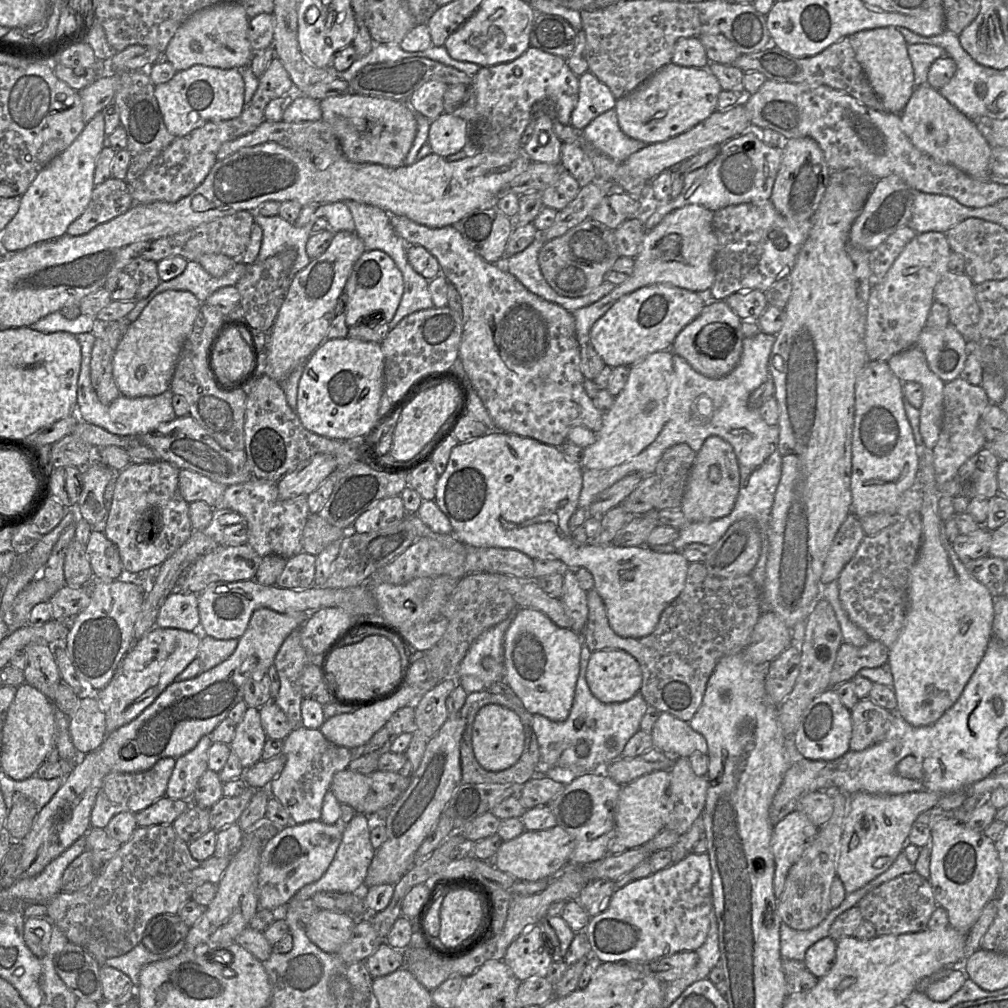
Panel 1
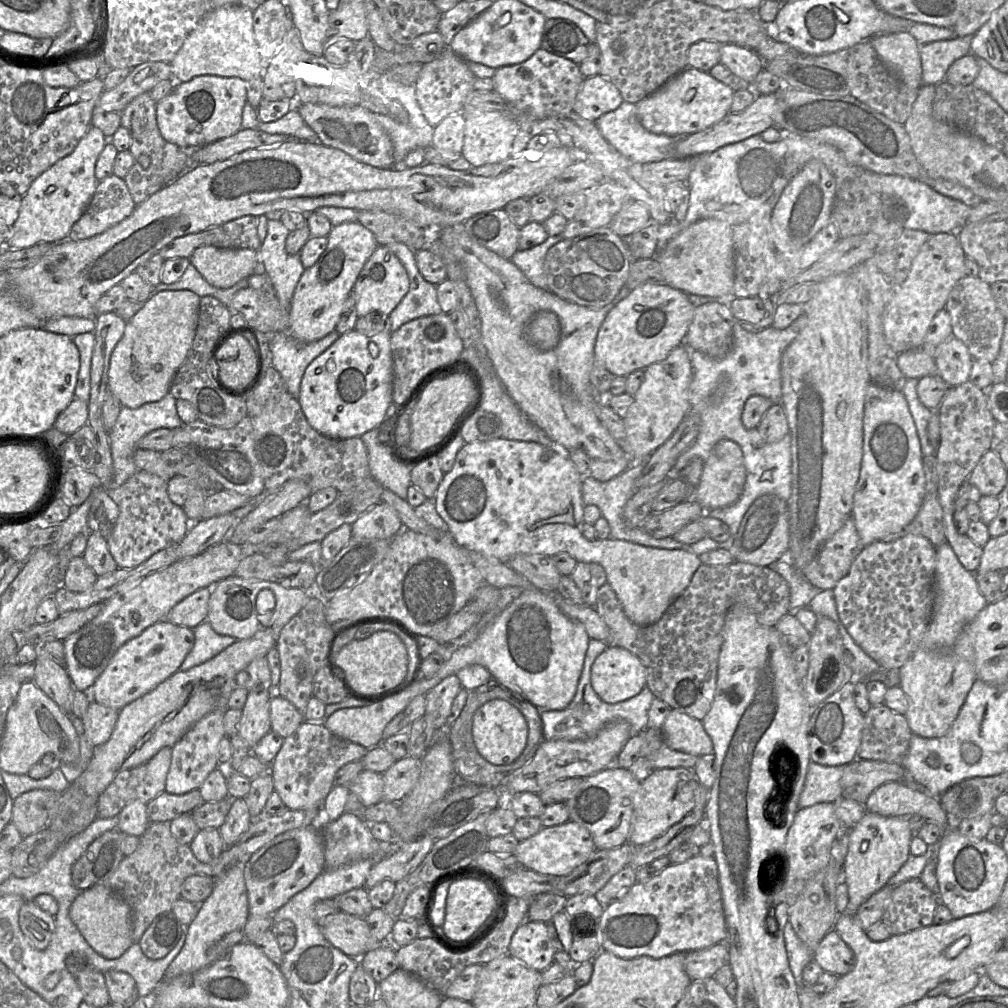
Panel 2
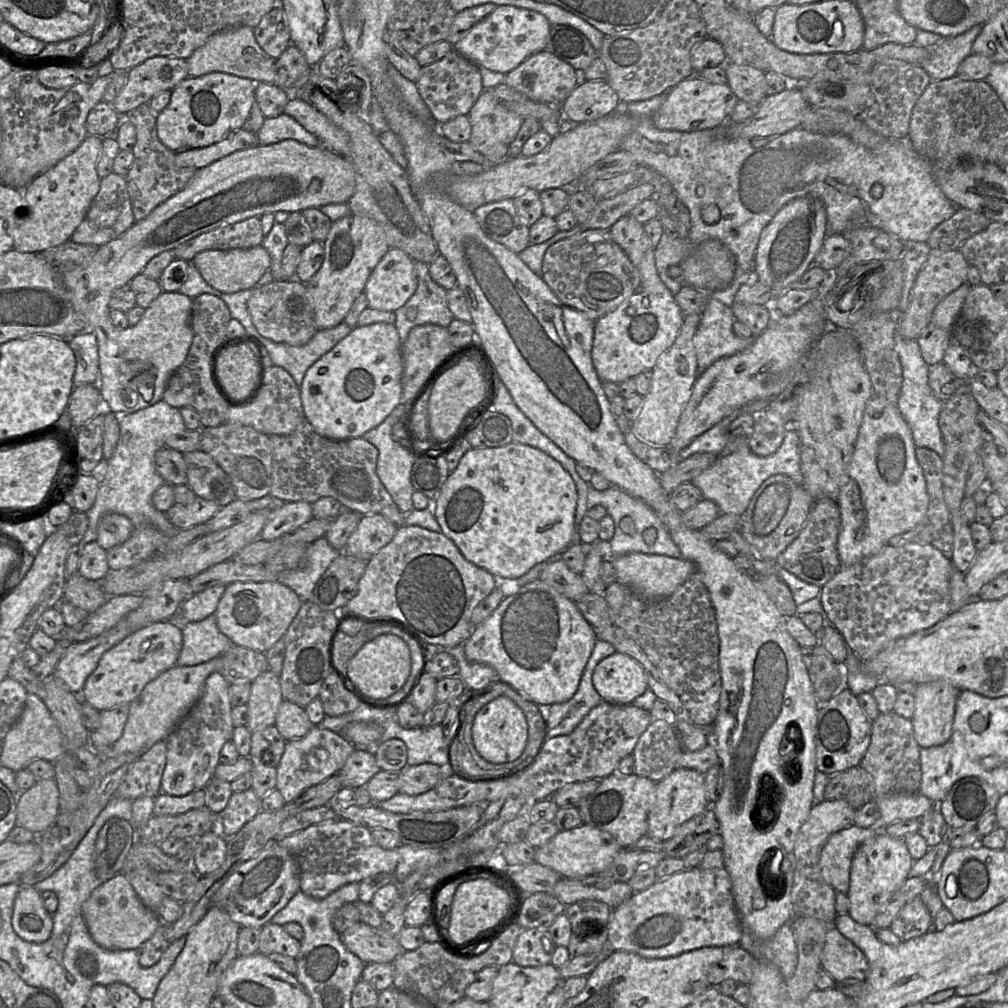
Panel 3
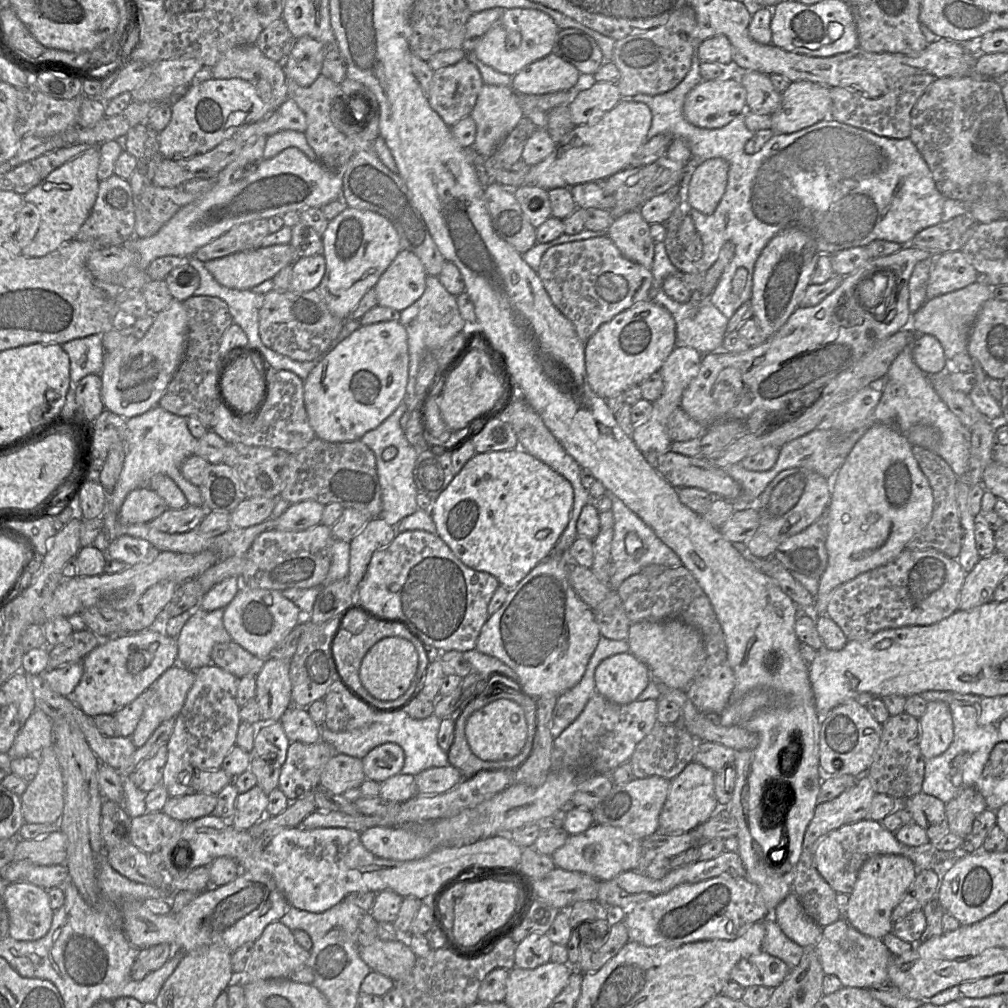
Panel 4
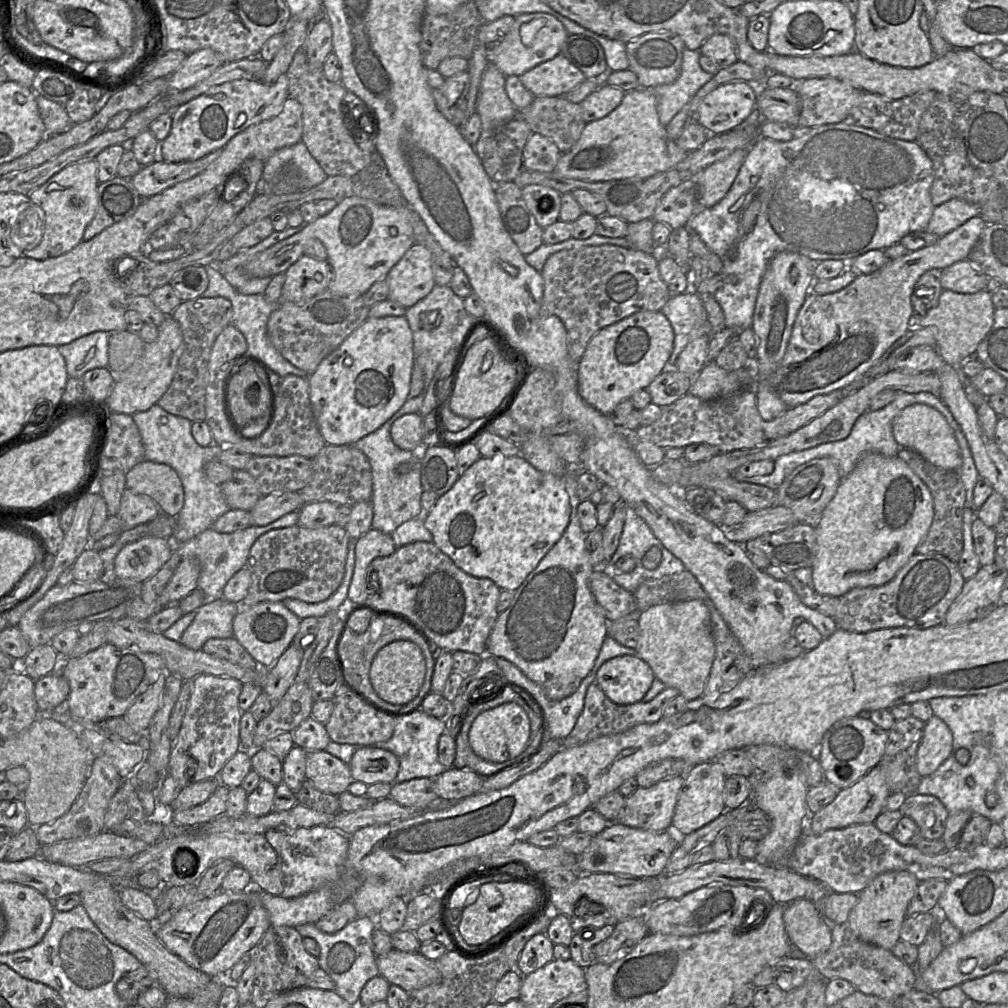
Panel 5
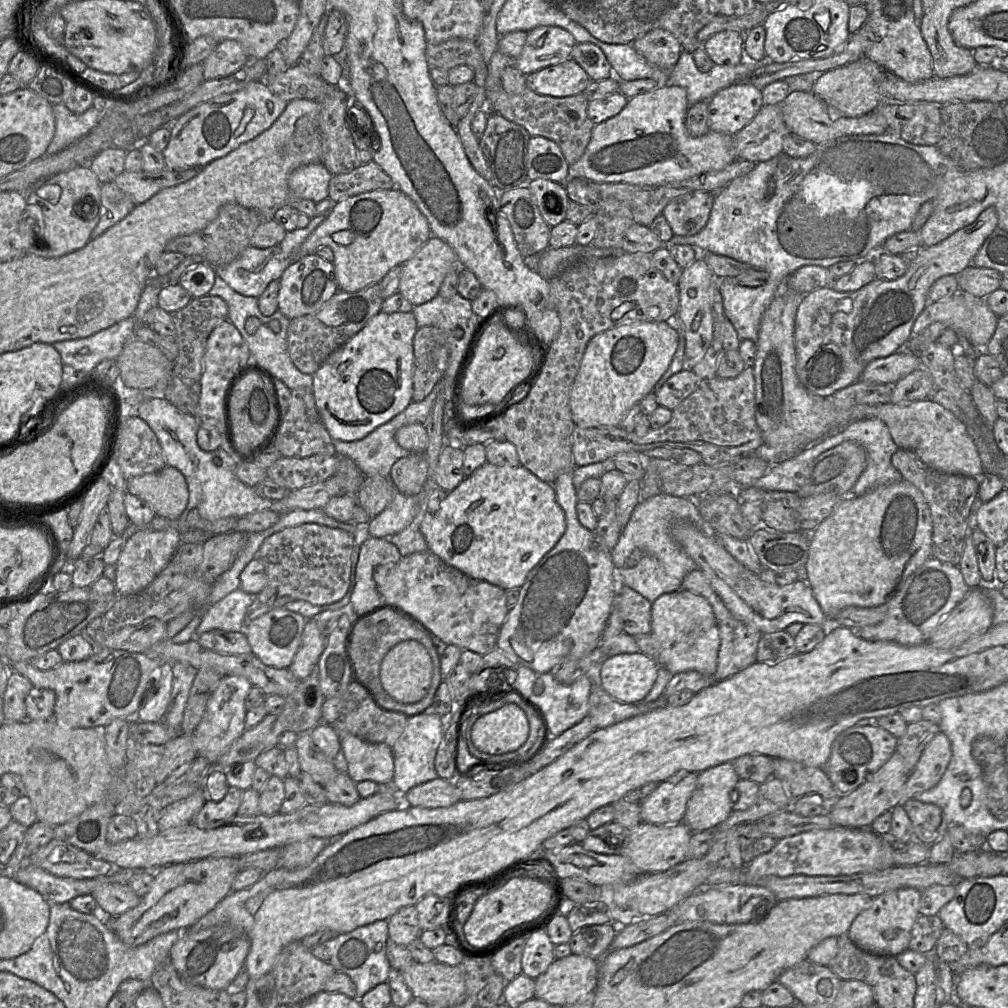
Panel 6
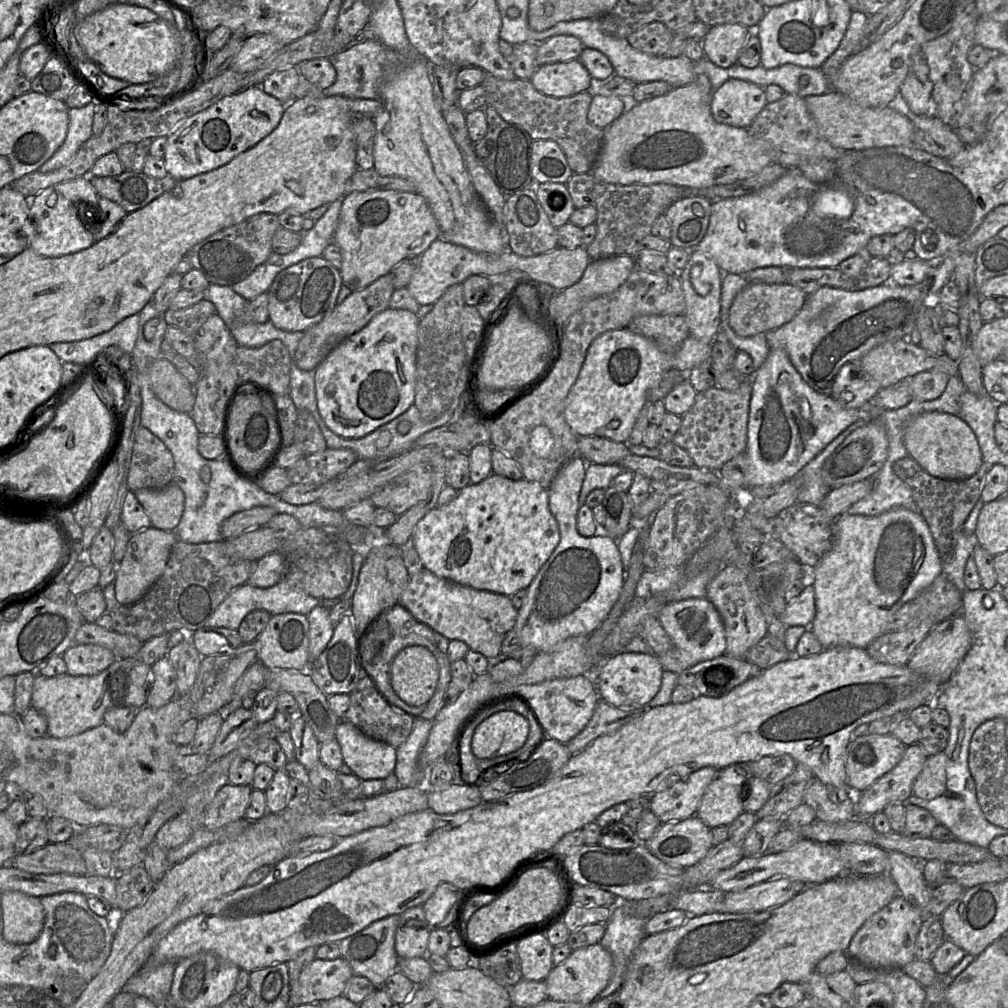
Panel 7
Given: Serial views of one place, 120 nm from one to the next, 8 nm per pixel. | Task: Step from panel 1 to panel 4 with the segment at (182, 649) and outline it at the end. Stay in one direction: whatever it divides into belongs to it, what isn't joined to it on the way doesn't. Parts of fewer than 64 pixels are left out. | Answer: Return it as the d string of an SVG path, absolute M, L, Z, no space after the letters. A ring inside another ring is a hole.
M151 628L133 634L100 639L100 643L82 659L83 674L71 698L91 718L100 714L114 715L147 690L169 667L178 664L177 652L176 638Z

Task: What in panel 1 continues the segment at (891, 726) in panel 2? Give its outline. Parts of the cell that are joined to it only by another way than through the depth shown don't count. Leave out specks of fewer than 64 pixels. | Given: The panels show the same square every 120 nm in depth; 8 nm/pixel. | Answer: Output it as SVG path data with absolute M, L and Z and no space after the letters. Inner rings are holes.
M862 699L850 710L852 734L850 750L863 751L882 741L889 730L893 713L870 699Z

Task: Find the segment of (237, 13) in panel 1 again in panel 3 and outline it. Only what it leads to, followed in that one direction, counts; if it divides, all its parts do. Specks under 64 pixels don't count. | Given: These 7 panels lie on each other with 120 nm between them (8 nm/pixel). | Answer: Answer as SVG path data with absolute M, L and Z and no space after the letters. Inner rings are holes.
M248 26L232 27L213 34L186 61L190 77L198 77L211 72L222 72L248 78L255 83L275 84L276 81L276 60L259 46L255 38L254 28Z

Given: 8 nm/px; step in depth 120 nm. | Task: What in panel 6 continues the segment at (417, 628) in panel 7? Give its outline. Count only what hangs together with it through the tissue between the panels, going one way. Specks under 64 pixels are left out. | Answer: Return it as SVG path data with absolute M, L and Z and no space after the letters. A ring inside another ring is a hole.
M382 609L352 626L350 632L347 633L347 652L349 656L348 663L352 667L352 678L358 683L368 685L370 688L374 685L383 692L384 689L380 680L382 660L395 645L405 640L416 640L421 643L429 653L433 665L431 685L424 698L412 704L402 704L394 701L393 708L409 717L431 710L435 693L439 685L445 680L440 670L440 656L445 651L447 644L438 637L431 636L429 631L415 619L390 609Z

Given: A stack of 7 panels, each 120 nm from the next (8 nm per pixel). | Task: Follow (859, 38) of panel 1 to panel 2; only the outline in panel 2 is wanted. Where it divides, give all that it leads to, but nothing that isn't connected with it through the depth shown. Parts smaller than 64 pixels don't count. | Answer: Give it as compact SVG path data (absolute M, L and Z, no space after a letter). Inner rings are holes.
M909 33L881 34L868 41L883 64L901 82L910 88L922 85L919 44Z

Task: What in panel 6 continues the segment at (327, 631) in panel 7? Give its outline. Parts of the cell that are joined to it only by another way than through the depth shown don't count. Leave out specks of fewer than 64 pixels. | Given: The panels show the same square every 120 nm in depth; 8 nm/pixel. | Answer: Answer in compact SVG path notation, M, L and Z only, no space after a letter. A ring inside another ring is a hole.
M306 619L301 644L296 652L289 669L294 676L302 681L307 678L313 667L326 648L327 636L324 636L318 629L314 620Z

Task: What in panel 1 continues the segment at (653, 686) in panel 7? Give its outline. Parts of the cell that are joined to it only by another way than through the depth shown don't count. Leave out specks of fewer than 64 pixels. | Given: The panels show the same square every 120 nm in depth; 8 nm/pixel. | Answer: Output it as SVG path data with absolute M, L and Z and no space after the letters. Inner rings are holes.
M603 649L592 652L586 681L602 703L622 703L640 692L643 674L638 661L628 652Z

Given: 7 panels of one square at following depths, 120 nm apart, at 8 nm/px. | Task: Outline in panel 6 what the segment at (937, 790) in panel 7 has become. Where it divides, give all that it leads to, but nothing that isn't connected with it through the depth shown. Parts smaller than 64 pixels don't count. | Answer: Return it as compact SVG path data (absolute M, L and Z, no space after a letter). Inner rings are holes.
M940 731L927 744L919 761L910 773L902 792L902 801L935 787L945 773L952 757L949 738Z

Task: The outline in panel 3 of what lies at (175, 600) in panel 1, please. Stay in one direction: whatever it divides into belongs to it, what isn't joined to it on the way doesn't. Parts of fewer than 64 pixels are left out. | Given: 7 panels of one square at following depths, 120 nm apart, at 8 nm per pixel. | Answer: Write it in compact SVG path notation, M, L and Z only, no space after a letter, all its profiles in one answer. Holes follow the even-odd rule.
M223 585L213 586L193 594L181 604L178 614L189 622L204 620L216 611L218 602L224 594L225 587Z

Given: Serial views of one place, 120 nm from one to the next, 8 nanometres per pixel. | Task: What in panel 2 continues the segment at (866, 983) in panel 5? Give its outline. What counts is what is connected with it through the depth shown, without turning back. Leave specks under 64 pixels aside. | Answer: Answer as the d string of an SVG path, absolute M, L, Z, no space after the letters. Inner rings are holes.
M833 928L820 941L814 951L813 960L824 972L841 977L853 970L855 957L849 946Z

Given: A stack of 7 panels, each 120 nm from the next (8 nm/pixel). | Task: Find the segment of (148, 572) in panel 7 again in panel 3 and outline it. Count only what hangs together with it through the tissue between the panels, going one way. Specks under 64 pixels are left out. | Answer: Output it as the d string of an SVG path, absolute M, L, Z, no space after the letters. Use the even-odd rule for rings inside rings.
M107 512L101 516L97 526L97 543L105 550L126 541L135 527L121 514Z

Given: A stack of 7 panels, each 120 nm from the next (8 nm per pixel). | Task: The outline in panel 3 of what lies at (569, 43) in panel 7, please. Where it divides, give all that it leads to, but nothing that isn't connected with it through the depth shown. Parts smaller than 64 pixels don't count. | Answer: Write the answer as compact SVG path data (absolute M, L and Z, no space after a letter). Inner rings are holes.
M499 5L488 17L477 23L465 37L454 44L454 51L480 67L506 75L533 54L546 49L551 27L548 19L539 12L509 5Z

